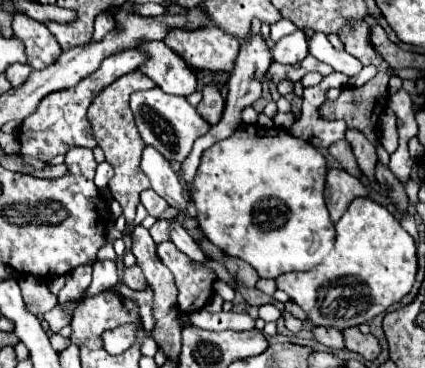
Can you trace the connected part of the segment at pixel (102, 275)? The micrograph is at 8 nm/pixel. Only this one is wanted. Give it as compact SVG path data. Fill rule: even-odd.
M110 259L96 261L92 269L94 269L94 279L92 279L92 285L86 291L86 297L88 295L98 295L104 289L114 287L118 283L118 273L116 273L116 263L114 261L110 261Z

